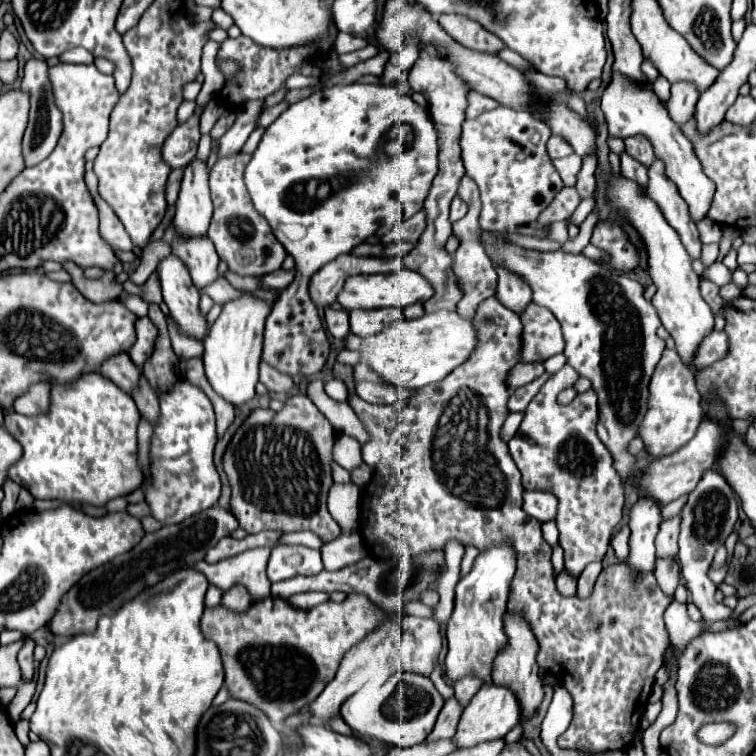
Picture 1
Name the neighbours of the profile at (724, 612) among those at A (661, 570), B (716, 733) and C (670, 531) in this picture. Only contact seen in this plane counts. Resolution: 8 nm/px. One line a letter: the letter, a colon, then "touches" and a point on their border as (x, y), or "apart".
A: touches (680, 567)
B: apart
C: touches (679, 534)

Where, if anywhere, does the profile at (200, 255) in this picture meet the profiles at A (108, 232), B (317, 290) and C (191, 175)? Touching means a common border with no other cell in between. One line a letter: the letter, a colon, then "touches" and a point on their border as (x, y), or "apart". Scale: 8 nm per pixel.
A: apart
B: apart
C: touches (190, 236)

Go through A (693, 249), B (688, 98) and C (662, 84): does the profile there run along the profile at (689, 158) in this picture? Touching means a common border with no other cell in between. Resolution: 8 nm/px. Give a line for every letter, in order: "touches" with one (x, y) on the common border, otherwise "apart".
A: touches (676, 188)
B: touches (671, 117)
C: touches (657, 95)

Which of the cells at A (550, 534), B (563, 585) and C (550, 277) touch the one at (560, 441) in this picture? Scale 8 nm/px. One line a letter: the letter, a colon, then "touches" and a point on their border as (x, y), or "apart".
A: touches (558, 531)
B: touches (569, 573)
C: touches (601, 440)

